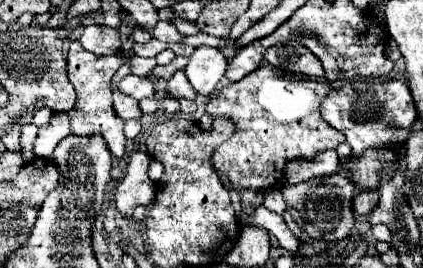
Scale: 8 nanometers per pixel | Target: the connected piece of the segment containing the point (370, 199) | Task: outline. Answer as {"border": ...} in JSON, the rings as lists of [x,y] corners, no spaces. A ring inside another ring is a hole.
{"border":[[[361,192],[353,198],[353,212],[367,216],[373,212],[373,208],[379,204],[379,194],[377,192]]]}

